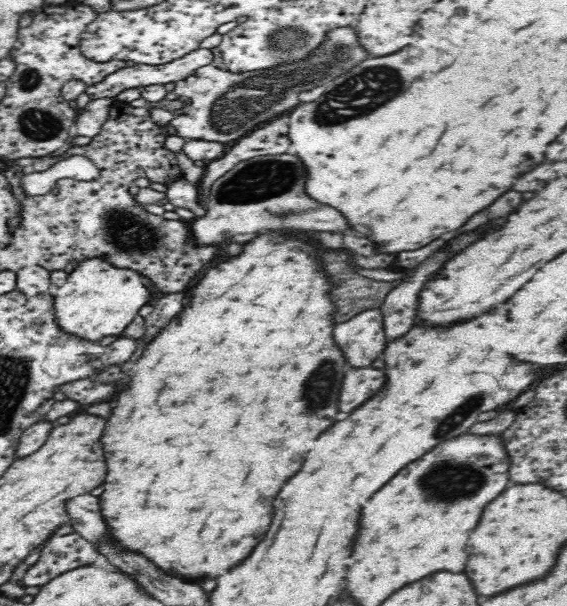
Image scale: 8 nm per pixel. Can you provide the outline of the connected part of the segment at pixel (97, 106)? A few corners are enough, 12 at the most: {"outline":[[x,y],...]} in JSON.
{"outline":[[116,98],[89,100],[79,110],[73,131],[99,135]]}

